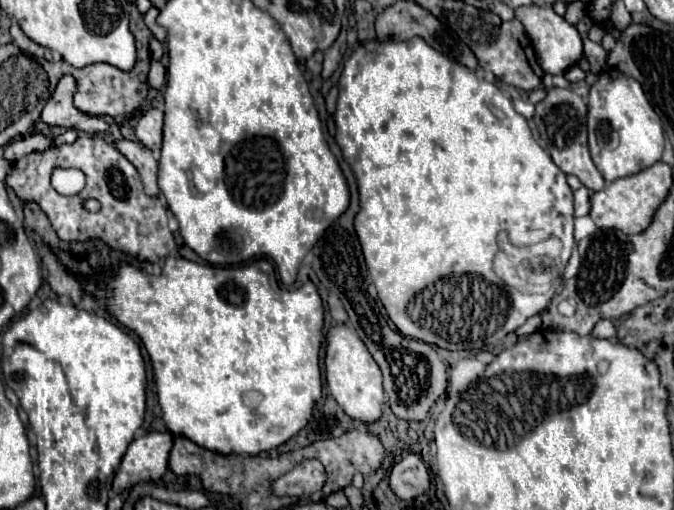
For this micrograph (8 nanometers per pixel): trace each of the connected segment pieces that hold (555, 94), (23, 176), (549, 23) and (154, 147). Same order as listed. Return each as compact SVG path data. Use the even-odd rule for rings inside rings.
M550 87L546 97L536 105L534 115L536 129L540 133L542 147L550 153L554 163L568 175L576 175L584 187L588 187L592 193L604 189L606 181L592 163L592 157L588 153L588 141L586 141L586 105L584 101L570 89Z
M82 135L74 143L62 143L42 153L24 155L14 163L12 173L6 183L14 189L20 201L34 201L50 219L54 231L62 241L86 241L100 239L110 249L122 251L138 261L158 263L162 257L174 253L176 241L172 231L168 229L166 215L166 199L164 197L148 197L142 191L142 181L136 167L106 139ZM56 167L80 169L86 175L86 187L82 193L74 197L62 197L50 183L52 171ZM86 199L96 199L100 203L98 213L90 213L84 209Z
M536 5L518 7L516 19L524 25L524 31L528 33L528 37L534 45L538 63L546 73L562 75L562 73L566 73L566 69L570 69L572 65L576 65L582 59L582 41L580 41L576 27L566 23L564 17L556 15L554 9L542 9L542 7L536 7Z
M150 109L140 117L140 121L134 127L138 141L154 153L160 153L162 147L162 125L164 125L164 113L158 109Z

